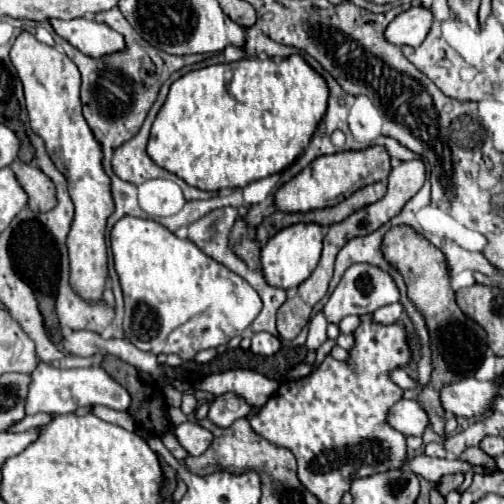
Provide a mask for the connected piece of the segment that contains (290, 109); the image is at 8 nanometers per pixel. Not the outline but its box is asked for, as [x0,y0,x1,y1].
[148,55,326,189]

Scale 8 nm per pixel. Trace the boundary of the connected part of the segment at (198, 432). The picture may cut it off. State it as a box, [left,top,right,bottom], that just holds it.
[174,421,212,455]

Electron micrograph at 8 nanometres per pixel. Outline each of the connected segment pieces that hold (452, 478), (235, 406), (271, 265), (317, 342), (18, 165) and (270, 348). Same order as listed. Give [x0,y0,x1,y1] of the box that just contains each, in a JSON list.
[[438,475,464,497],[208,393,250,427],[260,223,324,291],[306,313,326,351],[10,159,56,211],[250,333,280,357]]

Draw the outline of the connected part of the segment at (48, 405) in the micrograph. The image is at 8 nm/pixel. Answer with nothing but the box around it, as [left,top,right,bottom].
[26,363,130,415]

